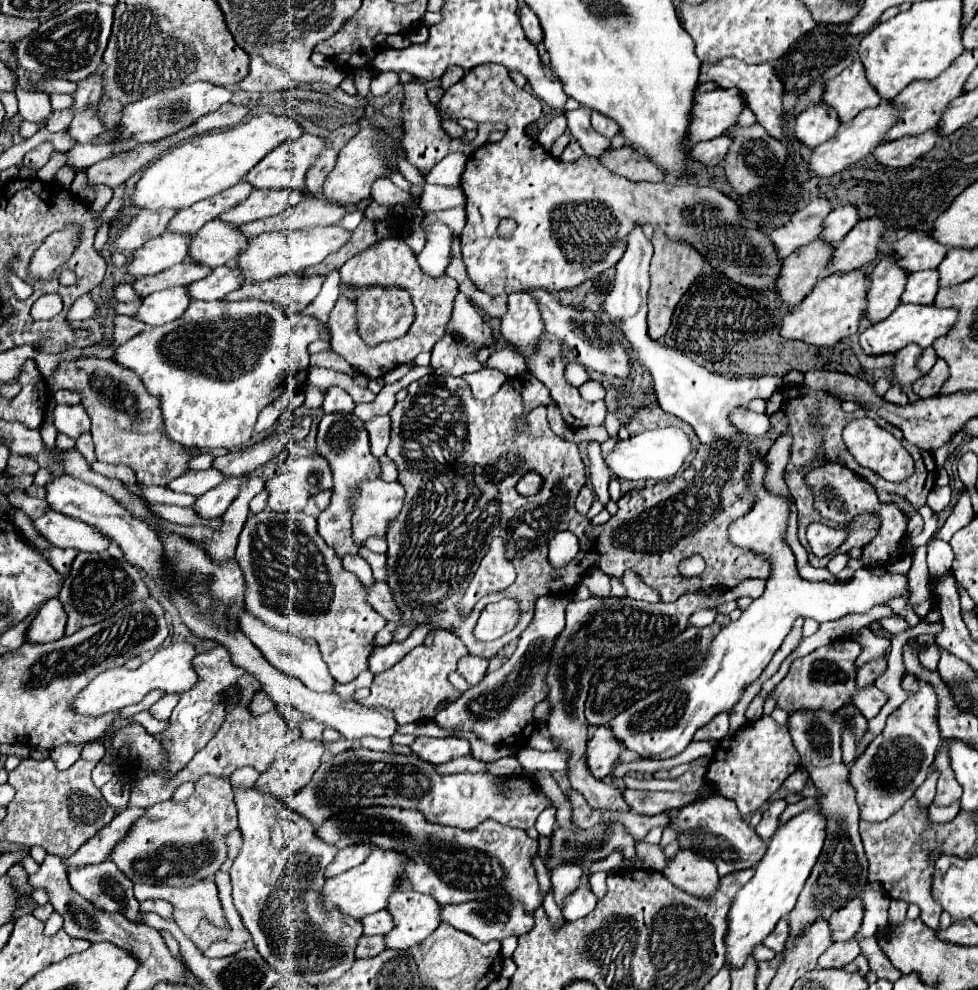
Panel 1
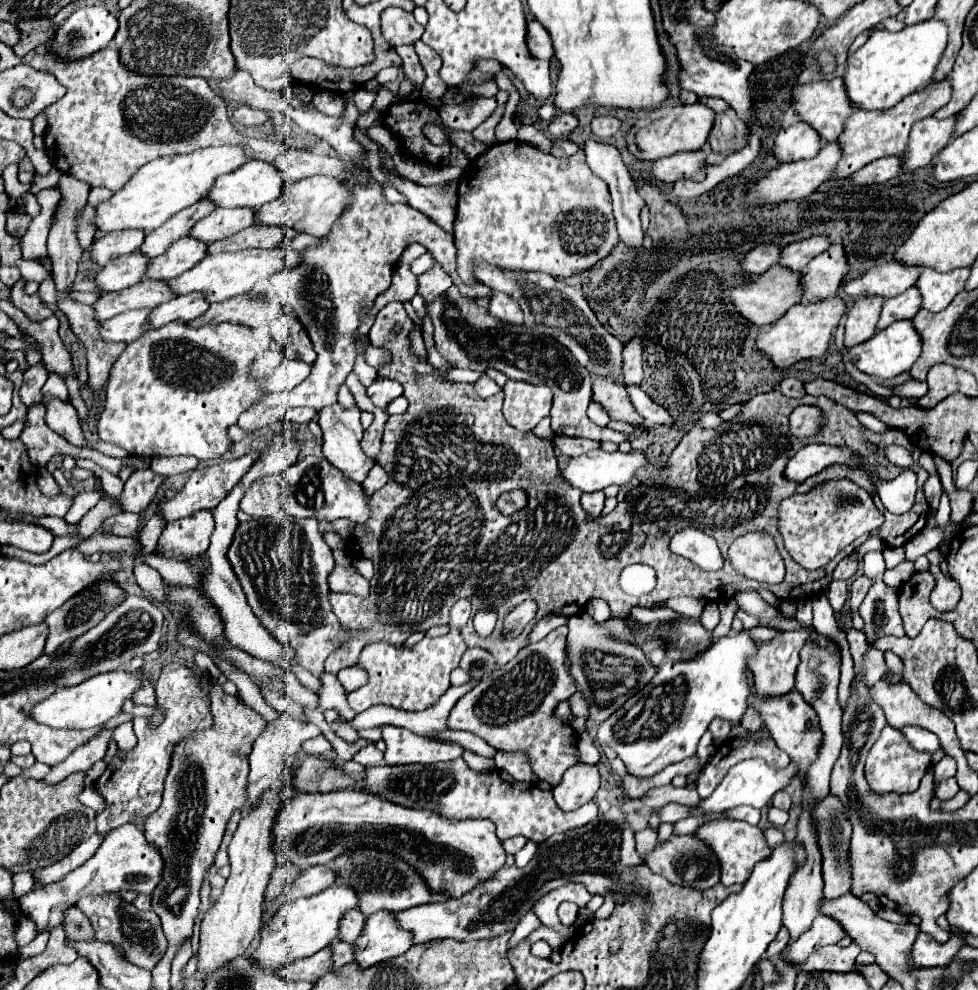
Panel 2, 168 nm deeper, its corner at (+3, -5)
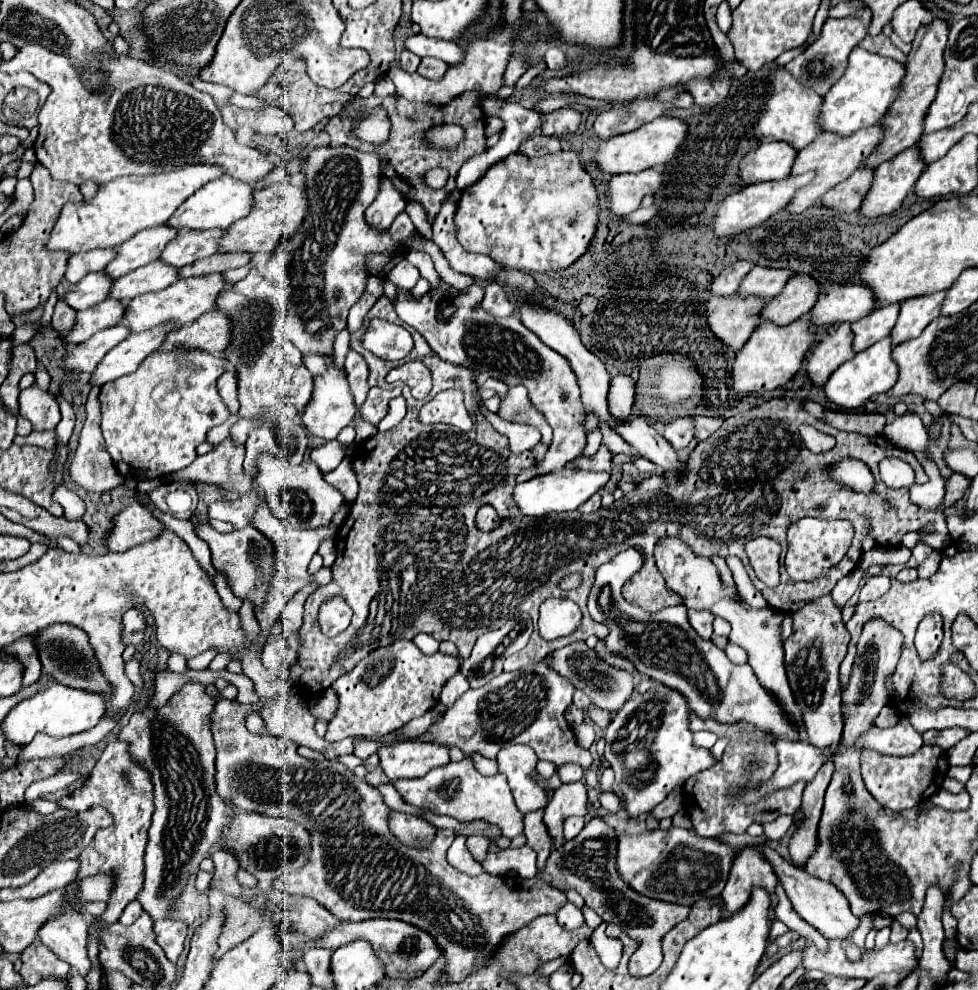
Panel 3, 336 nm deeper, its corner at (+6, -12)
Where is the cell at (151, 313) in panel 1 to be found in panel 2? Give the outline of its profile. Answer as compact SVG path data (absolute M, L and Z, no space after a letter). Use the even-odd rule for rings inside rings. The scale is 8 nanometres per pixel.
M151 308L143 310L131 310L125 314L119 314L111 320L105 320L101 324L101 338L107 342L133 342L141 334L147 332L145 324L149 324L149 312Z

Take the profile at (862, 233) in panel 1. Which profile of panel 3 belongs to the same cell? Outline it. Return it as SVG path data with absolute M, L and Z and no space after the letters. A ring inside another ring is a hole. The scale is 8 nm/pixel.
M794 275L786 283L786 287L762 307L760 315L762 319L772 321L776 325L790 325L796 319L804 317L810 307L814 307L818 295L820 287L814 279L810 279L808 275Z

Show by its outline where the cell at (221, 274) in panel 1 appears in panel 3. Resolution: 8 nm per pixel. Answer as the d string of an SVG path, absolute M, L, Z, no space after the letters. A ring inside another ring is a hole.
M160 325L150 331L134 335L130 333L122 343L118 343L114 349L110 349L110 353L106 353L102 363L98 363L96 371L90 375L88 385L102 387L122 375L136 371L138 365L162 345L162 339L168 335L170 329L172 329L170 325Z

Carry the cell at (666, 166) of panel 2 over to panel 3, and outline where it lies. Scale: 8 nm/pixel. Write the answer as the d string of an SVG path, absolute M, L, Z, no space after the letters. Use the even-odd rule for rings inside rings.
M646 169L642 173L616 175L606 183L610 197L608 211L614 215L628 215L640 207L640 201L646 193L654 193L662 185L662 173Z

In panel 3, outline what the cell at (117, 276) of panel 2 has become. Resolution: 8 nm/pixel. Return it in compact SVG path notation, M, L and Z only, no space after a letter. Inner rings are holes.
M88 273L82 281L74 283L64 295L62 299L76 311L80 309L88 309L94 307L96 303L100 303L102 299L108 297L108 289L112 285L112 279L108 279L104 273Z

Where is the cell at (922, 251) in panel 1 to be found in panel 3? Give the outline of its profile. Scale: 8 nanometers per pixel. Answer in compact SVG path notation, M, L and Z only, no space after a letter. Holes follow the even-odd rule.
M846 285L846 287L836 287L826 293L820 293L816 305L810 309L810 323L816 327L824 325L834 325L834 323L854 323L862 317L866 317L874 307L874 295L866 285Z

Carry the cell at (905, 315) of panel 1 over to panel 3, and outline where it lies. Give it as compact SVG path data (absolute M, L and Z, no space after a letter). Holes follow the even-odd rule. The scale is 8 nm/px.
M886 337L874 343L872 347L868 347L866 351L860 351L858 355L854 355L850 361L842 363L826 381L824 393L826 393L826 399L834 403L838 409L856 411L864 407L864 403L872 395L886 393L896 383L896 379L898 379L898 365L892 361L892 341L890 337Z

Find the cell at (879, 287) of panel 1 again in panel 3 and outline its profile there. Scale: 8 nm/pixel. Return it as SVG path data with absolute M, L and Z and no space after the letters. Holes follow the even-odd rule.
M842 323L834 335L822 337L806 357L808 379L812 381L812 385L822 387L830 377L830 371L836 371L836 367L850 357L854 357L852 331L850 323Z

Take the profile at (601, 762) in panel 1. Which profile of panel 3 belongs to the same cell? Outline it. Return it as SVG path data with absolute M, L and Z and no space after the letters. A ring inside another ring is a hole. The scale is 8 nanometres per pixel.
M582 781L562 785L550 799L550 803L544 809L544 825L548 829L548 835L552 837L552 849L562 847L564 835L562 825L566 817L572 815L586 815L586 785Z

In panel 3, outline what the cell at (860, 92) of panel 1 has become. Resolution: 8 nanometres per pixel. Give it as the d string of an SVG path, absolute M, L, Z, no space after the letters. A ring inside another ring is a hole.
M784 67L774 69L770 73L770 85L772 85L772 93L762 107L762 113L756 121L752 135L758 141L784 141L784 143L790 143L790 147L794 147L796 151L800 151L820 135L816 117L820 111L822 97L810 91L810 87L798 83Z

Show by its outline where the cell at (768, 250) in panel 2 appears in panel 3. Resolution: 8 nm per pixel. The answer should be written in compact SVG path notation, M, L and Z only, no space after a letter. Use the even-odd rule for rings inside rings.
M736 261L734 265L728 265L718 277L714 277L714 281L710 283L710 291L720 297L734 295L740 281L750 271L750 267L754 267L754 263L750 263L750 261Z

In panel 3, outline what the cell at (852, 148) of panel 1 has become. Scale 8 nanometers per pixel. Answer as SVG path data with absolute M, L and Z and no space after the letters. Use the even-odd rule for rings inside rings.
M804 173L804 175L796 175L796 177L786 177L782 181L764 181L764 183L754 183L754 185L748 185L744 189L740 189L738 193L732 193L728 195L722 205L718 207L718 213L716 217L712 219L712 231L718 239L722 237L732 237L732 235L738 235L746 229L754 229L758 225L762 225L768 217L776 215L778 211L782 211L792 195L796 193L796 189L804 187L806 183L810 183L810 179L814 177L814 173Z

